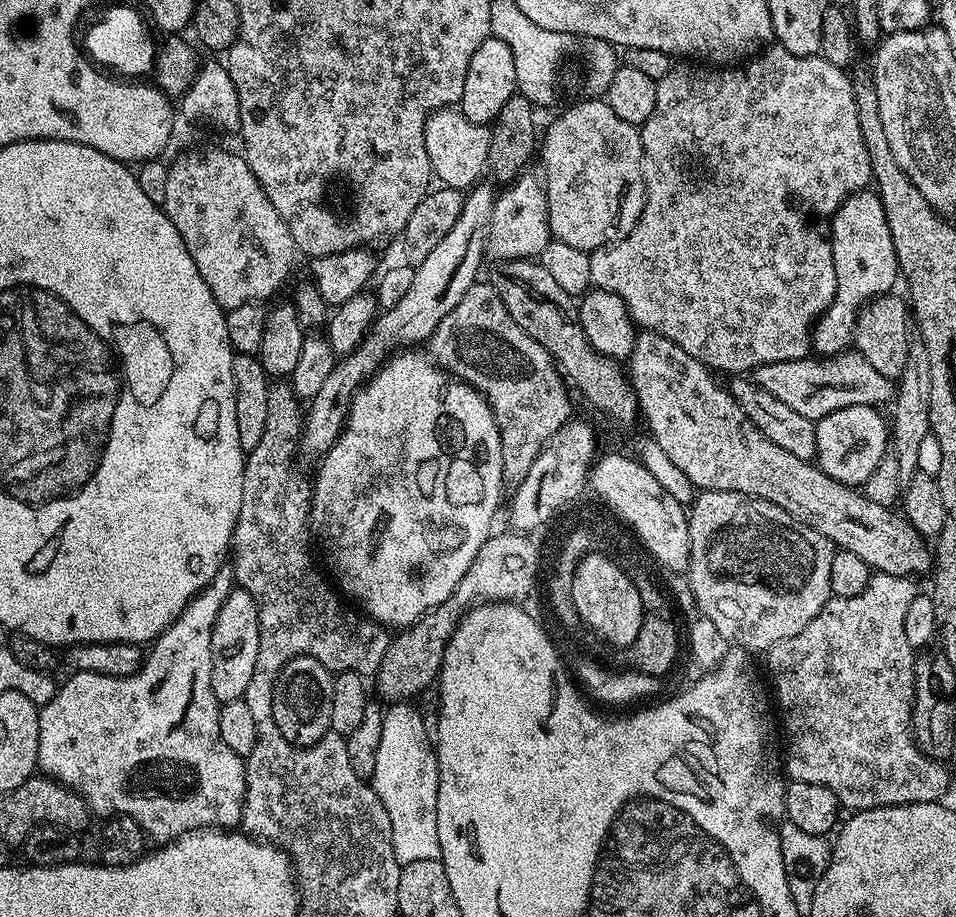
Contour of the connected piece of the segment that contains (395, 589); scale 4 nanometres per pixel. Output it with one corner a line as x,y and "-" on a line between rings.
400,350
389,355
388,359
356,389
352,396
352,405
348,407
348,419
344,421
344,429
340,431
334,446
322,457
319,464
316,484
314,480
311,485
311,531
315,539
317,536
324,543
325,550
336,559
332,568
336,571
335,583
338,588
340,583
339,591
349,601
357,600
367,619
375,620
388,630
407,628
422,614
450,598
466,570
470,570
470,562
474,562
478,550
488,541
493,531
492,523
496,520
496,511
500,508
500,491
506,487
502,466
502,442
492,407
484,401
484,396
478,389
471,388
465,380
444,371
424,350

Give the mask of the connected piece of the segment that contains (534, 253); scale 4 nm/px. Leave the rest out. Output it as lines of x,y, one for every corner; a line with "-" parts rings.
521,174
507,185
496,197
492,218
488,221
486,252
496,260
535,261
553,239
548,221
548,195
544,193
541,177

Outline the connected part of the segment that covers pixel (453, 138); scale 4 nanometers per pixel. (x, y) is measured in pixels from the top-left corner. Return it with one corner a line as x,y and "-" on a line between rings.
459,107
437,108
426,122
426,154
430,157
433,177
443,187
468,190
485,175
490,154
491,134
482,124
470,122

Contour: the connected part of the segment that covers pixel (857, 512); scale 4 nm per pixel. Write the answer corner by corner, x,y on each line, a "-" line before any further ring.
641,331
639,335
637,335
634,350
626,358
626,375
629,382
632,383
632,389
634,390
636,401
640,407
642,424
644,420
645,426
648,427
647,435
654,442
658,442
658,446
662,446
662,451
670,457
670,462
674,462
674,466
678,466
678,470
682,470
682,474
686,474
686,478
690,478
693,489
703,490
705,492
737,492
738,494
746,494
747,496
757,496
766,502
774,502
774,506
782,506
782,510
786,510
786,514
790,514
798,522
810,526
810,530
818,530
818,534
825,536
839,551
858,554
858,558
862,558
862,562
866,562
869,568
875,570
877,573
885,572
891,576
916,578
919,577
919,572
928,574
933,571
934,552
930,547
929,541
921,536
913,524
909,524
907,519
905,519
899,511
893,510
892,508
884,508
876,502
870,502
870,500
864,496
863,491
853,490
849,485
830,478
815,463
802,460
794,454
790,454
790,450
782,450
782,446
770,442
770,438
763,436
754,426
754,422
750,422
750,418
746,418
744,407
732,397
731,391
729,391
725,385
723,388
723,386
715,380
717,377
713,375
708,367
702,362
695,360
690,354
686,354
686,350
682,350
682,346
670,342
670,338
666,338
657,332

